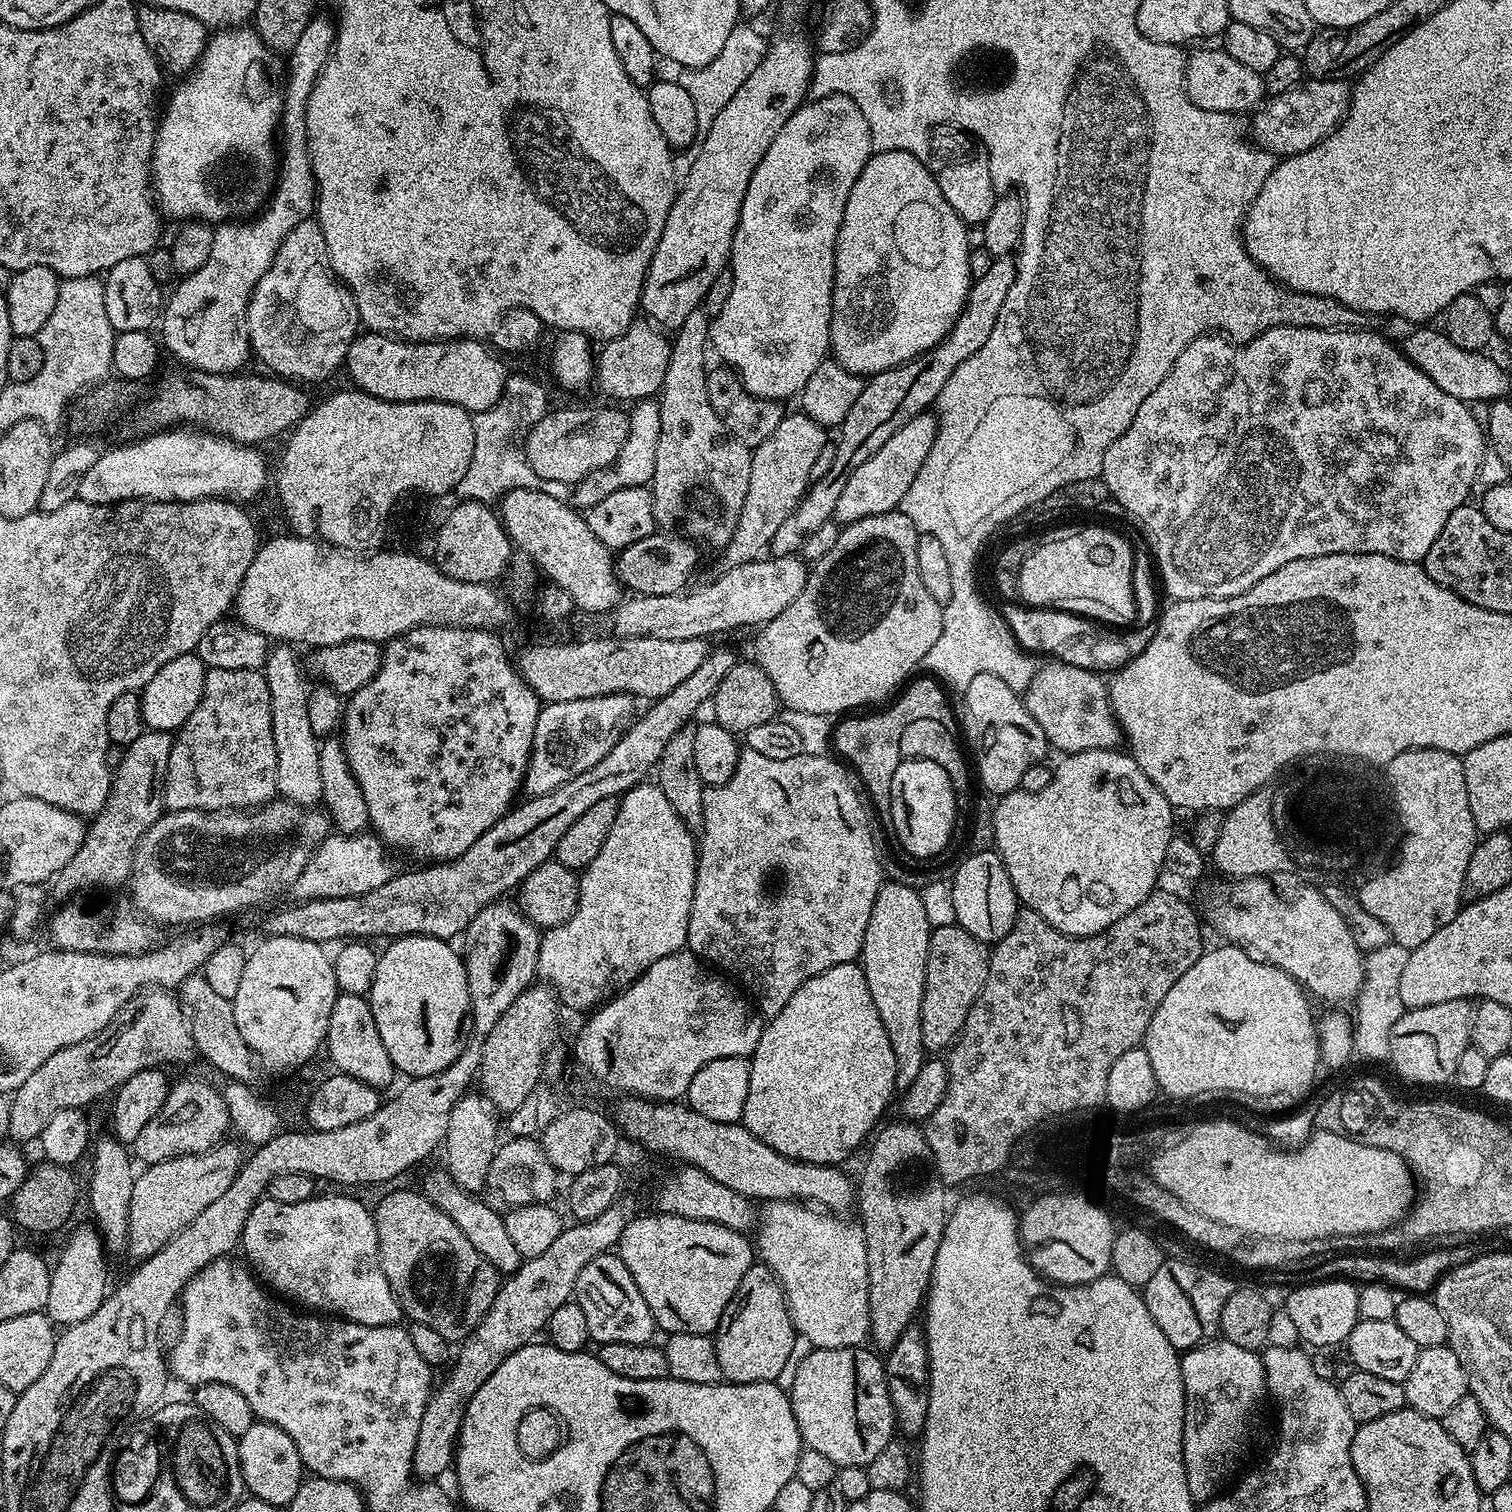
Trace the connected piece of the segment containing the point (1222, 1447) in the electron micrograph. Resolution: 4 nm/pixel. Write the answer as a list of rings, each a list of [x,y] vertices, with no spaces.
[[[1213,1338],[1180,1357],[1184,1387],[1184,1465],[1190,1494],[1196,1503],[1211,1500],[1229,1476],[1232,1464],[1240,1460],[1248,1440],[1248,1423],[1256,1407],[1266,1400],[1264,1361],[1259,1351],[1234,1346],[1234,1342]]]

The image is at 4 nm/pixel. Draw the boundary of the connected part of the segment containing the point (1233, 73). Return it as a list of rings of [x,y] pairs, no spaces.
[[[1212,46],[1197,47],[1200,49],[1186,60],[1186,91],[1190,102],[1207,112],[1241,114],[1259,109],[1266,96],[1263,75],[1242,66],[1242,62],[1234,62],[1234,58],[1219,47],[1208,47]]]

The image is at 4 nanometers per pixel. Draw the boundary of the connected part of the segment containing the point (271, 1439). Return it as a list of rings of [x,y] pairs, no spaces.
[[[257,1422],[250,1426],[250,1430],[246,1430],[246,1434],[238,1437],[236,1449],[240,1459],[240,1473],[248,1496],[257,1496],[262,1502],[270,1502],[277,1506],[287,1506],[294,1498],[294,1494],[298,1494],[298,1486],[305,1479],[306,1469],[300,1461],[298,1446],[294,1446],[294,1441],[291,1440],[290,1434],[286,1434],[286,1430],[273,1424]]]

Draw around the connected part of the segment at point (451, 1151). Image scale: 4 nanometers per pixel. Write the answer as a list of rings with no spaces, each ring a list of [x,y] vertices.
[[[464,1095],[450,1110],[449,1122],[446,1126],[446,1134],[442,1145],[445,1164],[443,1164],[443,1167],[446,1169],[448,1176],[454,1178],[454,1182],[458,1186],[462,1186],[462,1190],[480,1194],[485,1191],[491,1160],[495,1158],[498,1147],[495,1120],[497,1117],[483,1095],[472,1095]]]

